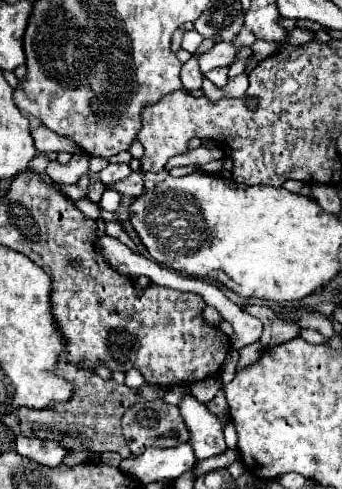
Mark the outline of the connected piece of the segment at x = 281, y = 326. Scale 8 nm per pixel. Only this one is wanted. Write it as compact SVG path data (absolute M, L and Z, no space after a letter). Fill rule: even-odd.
M248 305L242 307L246 313L258 317L264 323L264 331L260 337L260 343L264 348L268 349L274 345L280 345L287 342L288 339L294 339L300 335L300 325L292 323L292 321L282 321L274 315L274 311L270 307L258 307L258 305Z

